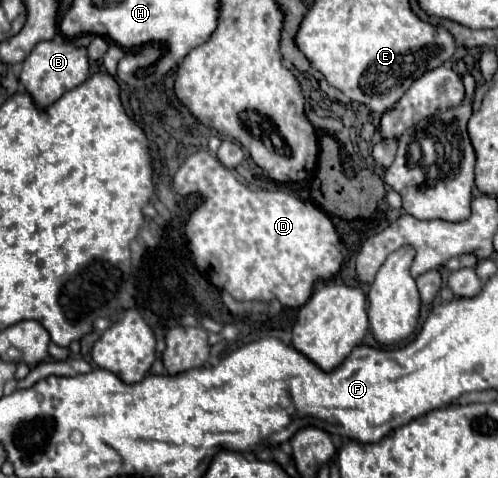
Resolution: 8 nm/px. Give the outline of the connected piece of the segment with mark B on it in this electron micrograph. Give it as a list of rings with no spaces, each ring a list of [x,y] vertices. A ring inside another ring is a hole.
[[[54,38],[50,42],[40,42],[34,46],[30,56],[22,62],[22,74],[20,74],[20,84],[26,88],[26,92],[32,96],[34,104],[38,108],[48,108],[52,106],[64,92],[80,86],[88,78],[88,54],[86,48],[78,48],[68,40]]]

